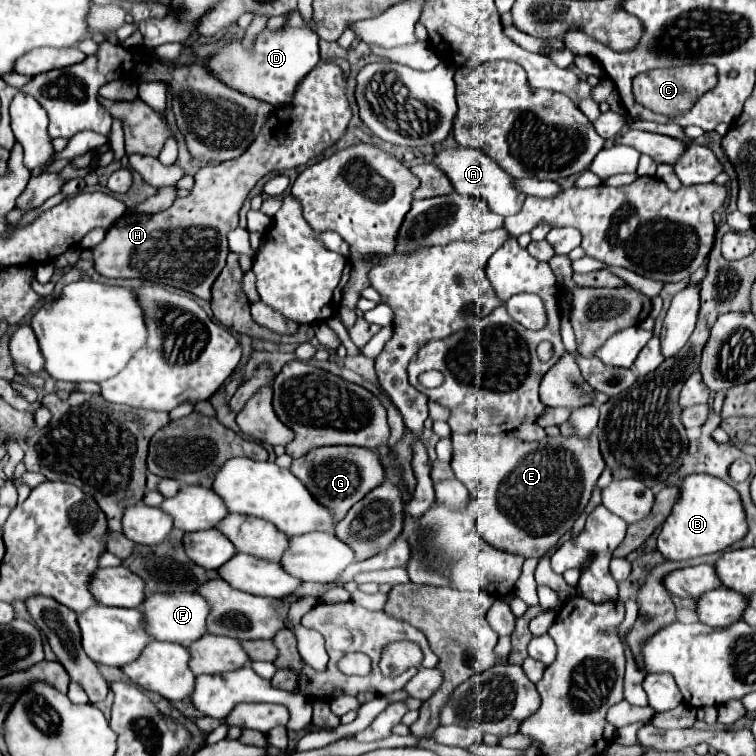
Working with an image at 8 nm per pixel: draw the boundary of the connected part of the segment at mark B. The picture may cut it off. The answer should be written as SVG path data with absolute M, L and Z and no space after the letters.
M690 474L684 478L682 496L672 508L658 536L658 550L666 560L690 560L730 548L748 534L746 512L740 494L720 478L708 474Z

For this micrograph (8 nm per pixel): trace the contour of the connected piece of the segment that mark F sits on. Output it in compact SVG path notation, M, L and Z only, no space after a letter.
M150 594L142 610L148 622L148 632L154 640L190 646L208 632L206 620L210 614L210 604L200 594Z

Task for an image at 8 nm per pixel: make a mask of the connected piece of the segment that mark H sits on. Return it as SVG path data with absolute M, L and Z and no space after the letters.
M324 62L322 66L316 66L312 72L308 72L302 82L298 84L292 102L278 106L268 116L262 132L256 136L256 140L248 146L248 150L234 160L216 164L216 166L204 166L194 176L194 188L186 198L176 198L174 204L158 214L138 214L138 212L126 212L122 218L118 218L106 232L106 238L92 248L94 254L94 266L96 272L106 278L138 278L148 280L164 286L174 286L180 290L186 290L202 300L210 300L210 288L216 280L216 276L226 266L228 256L228 232L238 226L238 212L248 198L250 190L258 184L260 178L272 172L286 172L290 168L308 164L316 156L320 156L326 148L334 146L348 130L352 118L352 108L346 98L346 76L342 68L334 62Z

